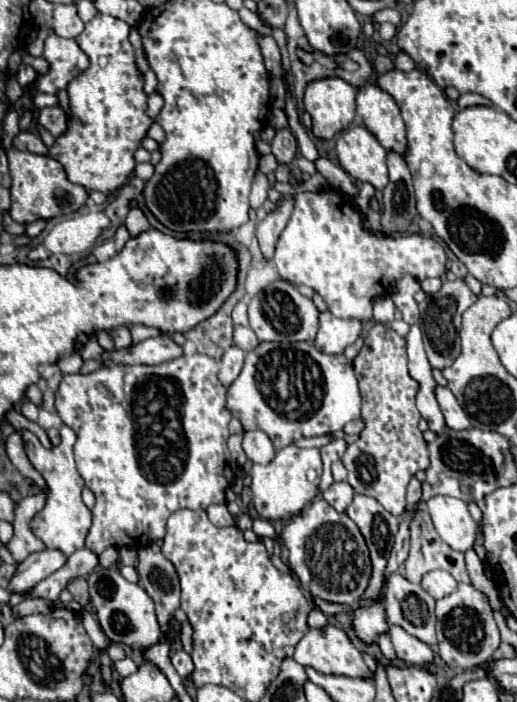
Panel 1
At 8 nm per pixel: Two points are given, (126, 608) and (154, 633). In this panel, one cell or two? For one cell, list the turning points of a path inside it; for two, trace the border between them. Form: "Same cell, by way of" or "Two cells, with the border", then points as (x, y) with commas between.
Same cell, by way of (140, 621)

